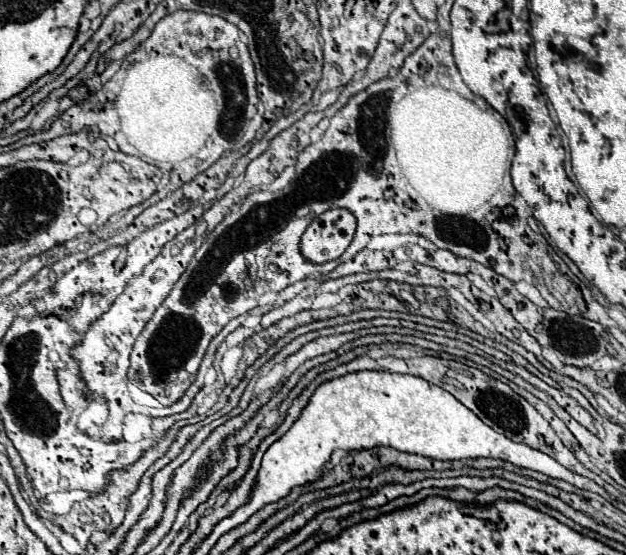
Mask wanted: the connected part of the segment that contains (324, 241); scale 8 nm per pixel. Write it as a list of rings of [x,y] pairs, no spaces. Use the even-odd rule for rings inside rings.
[[[330,209],[318,215],[300,239],[300,253],[310,263],[338,259],[350,245],[356,231],[356,217],[346,209]]]

